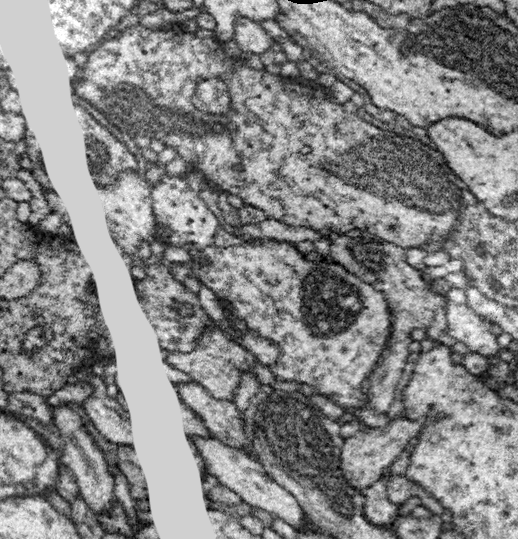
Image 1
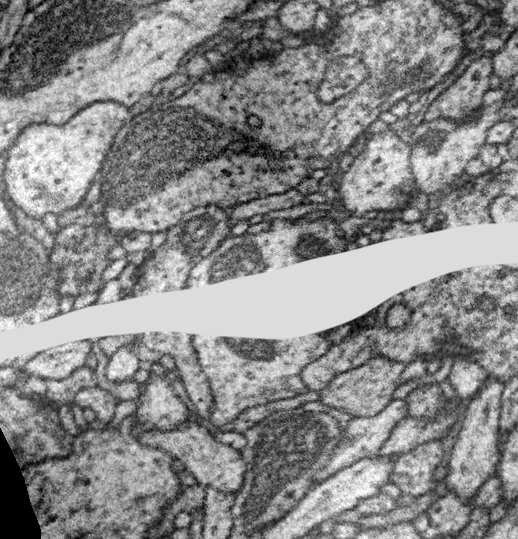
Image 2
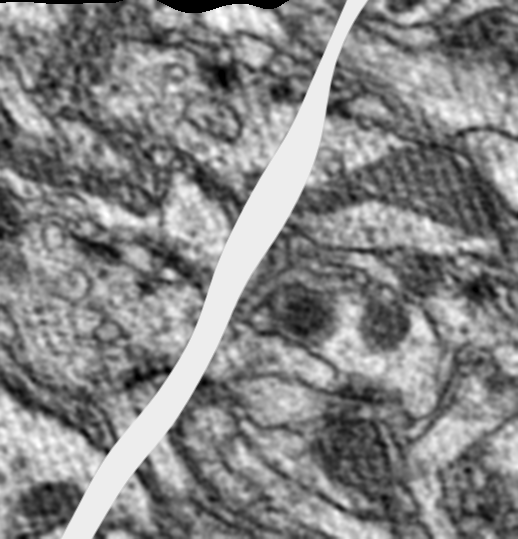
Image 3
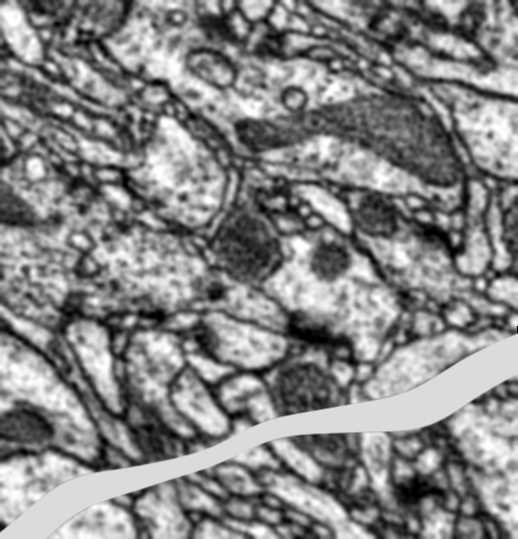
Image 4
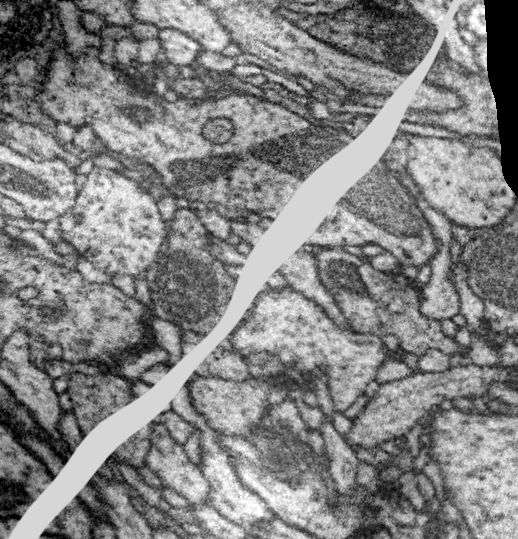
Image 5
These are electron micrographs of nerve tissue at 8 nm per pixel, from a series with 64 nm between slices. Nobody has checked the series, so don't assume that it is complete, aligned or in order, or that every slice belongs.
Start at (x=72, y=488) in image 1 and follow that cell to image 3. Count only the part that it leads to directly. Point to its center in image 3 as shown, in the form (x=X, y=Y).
(x=171, y=528)

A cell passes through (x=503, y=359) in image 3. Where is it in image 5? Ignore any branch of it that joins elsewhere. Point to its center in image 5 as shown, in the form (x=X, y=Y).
(x=435, y=361)

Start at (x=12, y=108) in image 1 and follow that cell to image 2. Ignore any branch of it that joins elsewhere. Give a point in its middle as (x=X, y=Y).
(x=489, y=43)

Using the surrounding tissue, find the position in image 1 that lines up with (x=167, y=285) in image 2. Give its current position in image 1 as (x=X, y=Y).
(x=413, y=302)

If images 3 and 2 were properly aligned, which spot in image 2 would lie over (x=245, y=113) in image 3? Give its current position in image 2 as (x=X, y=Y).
(x=308, y=79)

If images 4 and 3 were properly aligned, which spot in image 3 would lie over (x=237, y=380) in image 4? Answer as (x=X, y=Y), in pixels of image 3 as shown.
(x=291, y=439)

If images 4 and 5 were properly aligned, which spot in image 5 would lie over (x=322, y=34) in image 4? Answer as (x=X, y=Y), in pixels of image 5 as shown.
(x=246, y=72)

